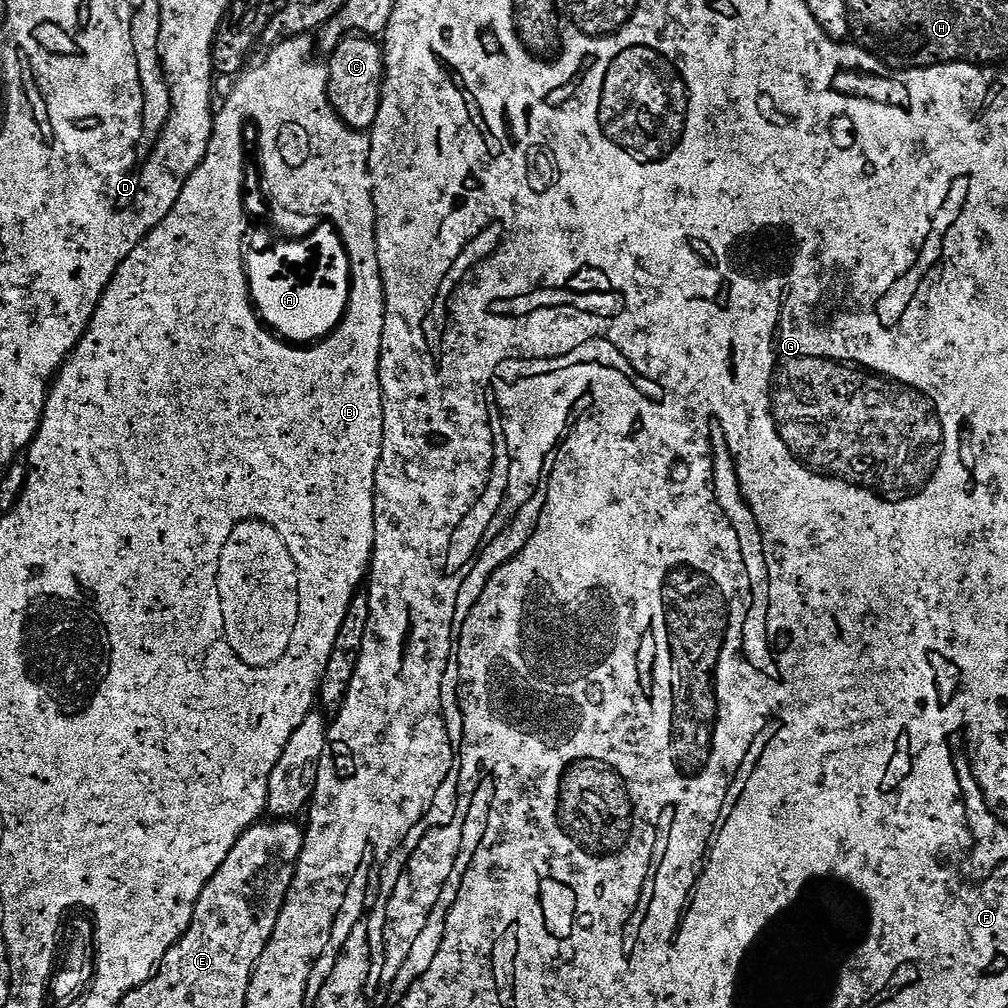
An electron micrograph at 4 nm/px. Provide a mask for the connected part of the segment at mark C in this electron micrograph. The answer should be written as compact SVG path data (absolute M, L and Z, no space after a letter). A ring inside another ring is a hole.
M353 34L330 53L328 101L349 128L371 129L380 109L380 89L384 87L384 50L373 37Z

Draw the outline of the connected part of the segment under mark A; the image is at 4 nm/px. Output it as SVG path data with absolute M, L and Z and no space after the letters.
M273 211L270 228L262 241L262 247L268 252L268 320L292 338L330 338L344 318L352 289L352 271L344 241L329 220L320 221L306 236L291 237L280 224L279 212Z

